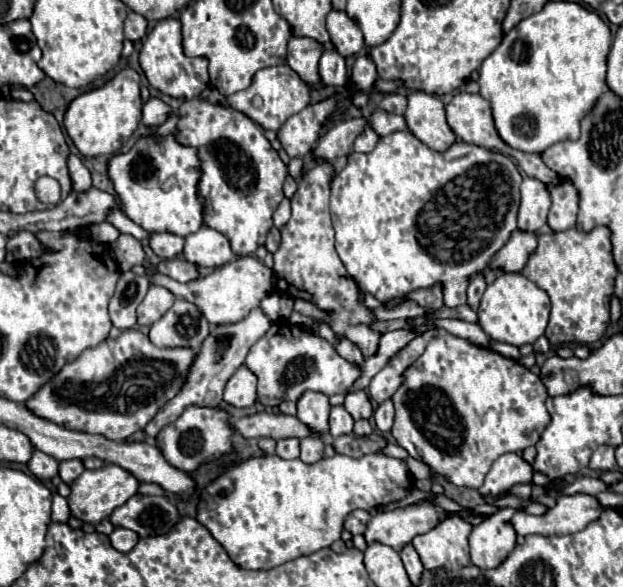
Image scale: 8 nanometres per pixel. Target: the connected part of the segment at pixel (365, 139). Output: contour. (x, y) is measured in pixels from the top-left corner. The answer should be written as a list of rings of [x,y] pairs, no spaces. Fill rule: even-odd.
[[[367,126],[367,130],[363,130],[363,134],[359,134],[359,138],[355,138],[353,150],[355,152],[371,152],[377,142],[379,142],[379,136],[373,132],[373,128]]]

